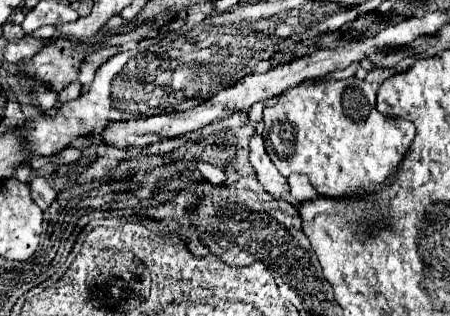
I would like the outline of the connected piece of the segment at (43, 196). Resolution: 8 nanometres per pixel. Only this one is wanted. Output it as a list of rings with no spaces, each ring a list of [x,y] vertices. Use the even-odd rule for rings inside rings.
[[[34,177],[30,181],[30,191],[42,211],[48,211],[48,207],[56,201],[56,191],[48,185],[48,181],[44,177]]]

